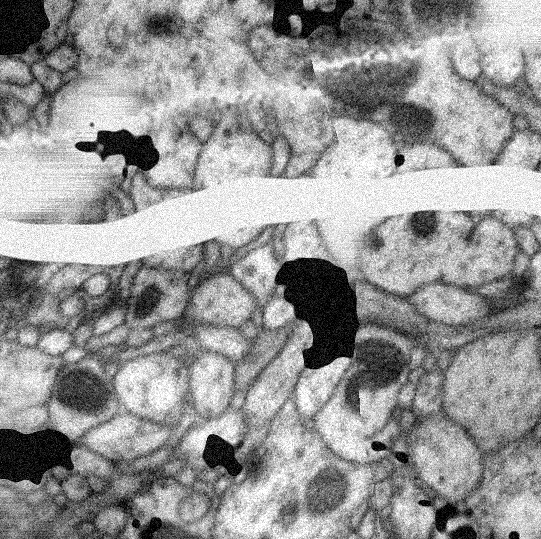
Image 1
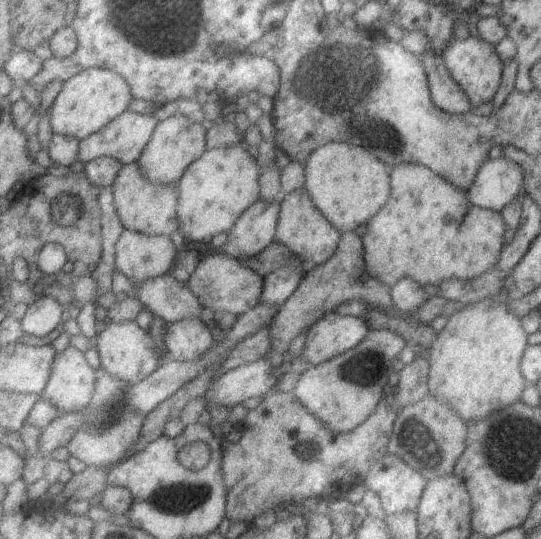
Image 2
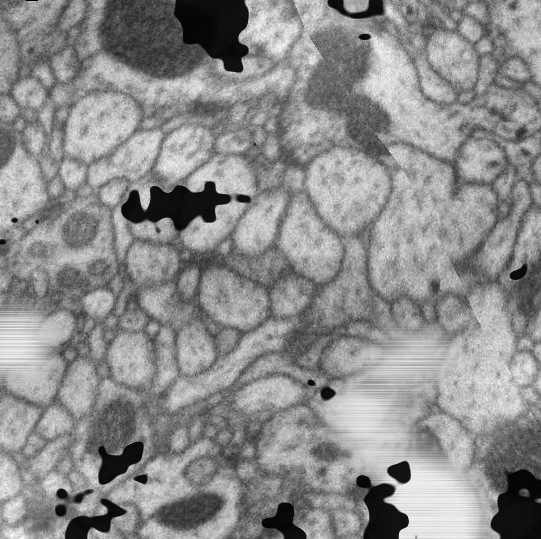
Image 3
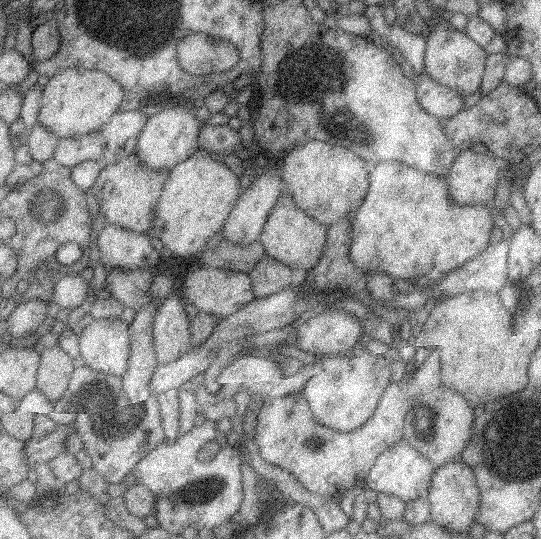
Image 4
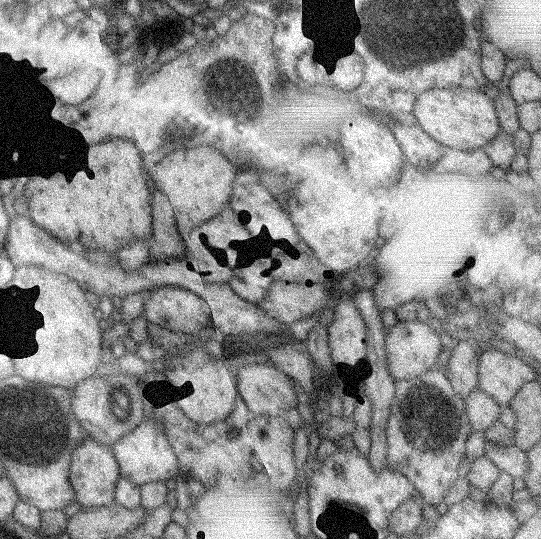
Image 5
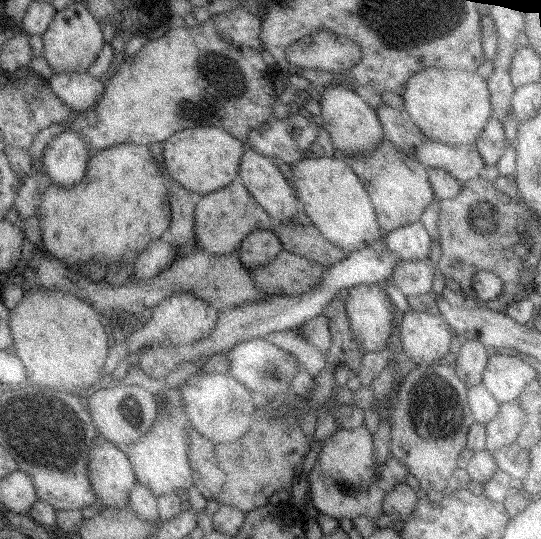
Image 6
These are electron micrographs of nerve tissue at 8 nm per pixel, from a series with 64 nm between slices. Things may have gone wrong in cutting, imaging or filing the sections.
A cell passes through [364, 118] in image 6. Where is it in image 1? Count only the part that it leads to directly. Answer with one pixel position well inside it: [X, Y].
[170, 159]

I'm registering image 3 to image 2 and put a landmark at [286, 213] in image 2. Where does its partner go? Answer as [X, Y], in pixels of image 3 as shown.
[288, 219]

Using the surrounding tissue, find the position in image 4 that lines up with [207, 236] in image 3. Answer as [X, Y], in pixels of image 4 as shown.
[190, 234]

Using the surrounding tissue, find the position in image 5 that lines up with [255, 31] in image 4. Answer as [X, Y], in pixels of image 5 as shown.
[279, 42]

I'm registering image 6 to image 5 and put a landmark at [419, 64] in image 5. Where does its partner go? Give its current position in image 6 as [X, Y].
[416, 44]

